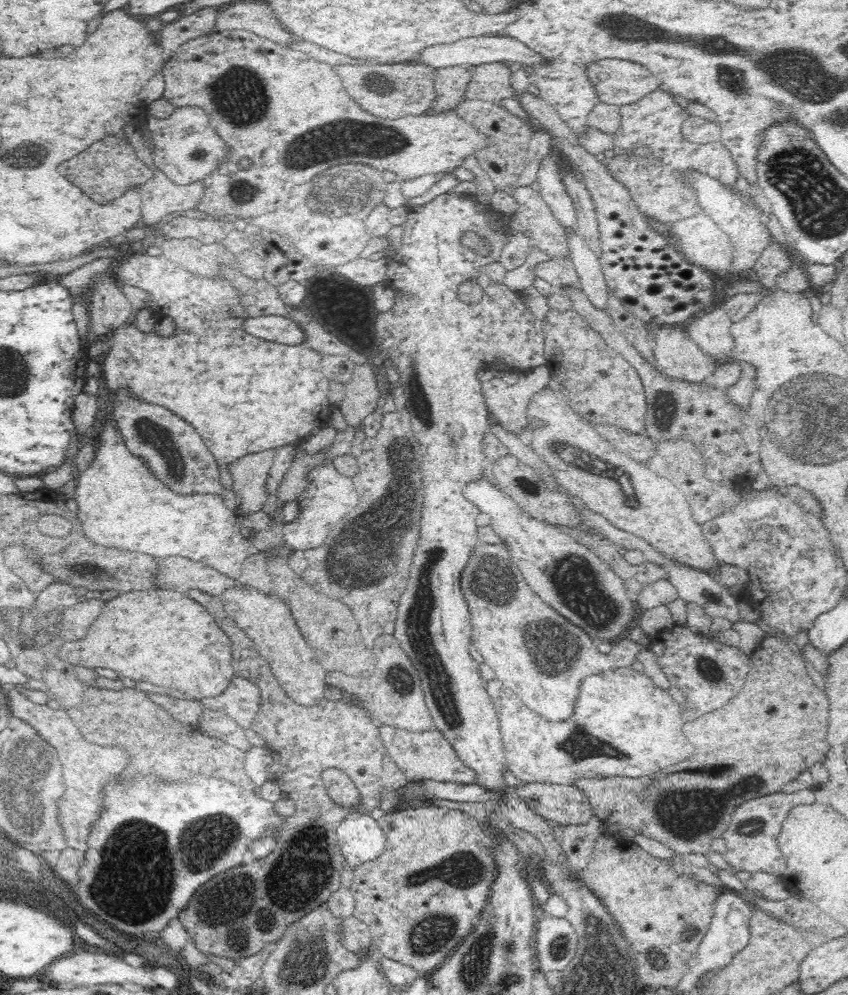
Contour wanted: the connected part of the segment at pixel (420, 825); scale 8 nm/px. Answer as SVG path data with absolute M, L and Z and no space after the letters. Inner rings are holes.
M406 793L401 798L401 806L397 811L393 813L387 812L385 816L378 818L377 821L386 837L385 851L377 859L369 860L368 863L362 863L354 868L349 888L355 898L355 908L352 915L368 927L373 938L373 946L376 946L384 957L396 960L396 962L406 966L411 966L419 974L430 974L435 971L455 951L455 948L463 942L463 938L472 932L473 926L482 916L481 910L486 908L486 904L488 904L487 900L489 899L491 886L497 877L497 868L493 859L494 842L487 827L462 810L434 807L430 803L432 799L432 796L416 795L412 797L412 795Z

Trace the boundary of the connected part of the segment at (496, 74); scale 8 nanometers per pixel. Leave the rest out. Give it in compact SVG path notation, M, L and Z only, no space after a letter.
M502 62L486 63L475 66L472 71L466 100L485 100L499 104L502 99L515 98L517 95L509 81L514 66Z

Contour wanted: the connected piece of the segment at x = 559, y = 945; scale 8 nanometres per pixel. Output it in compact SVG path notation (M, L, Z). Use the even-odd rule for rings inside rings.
M549 914L537 920L534 941L537 968L543 973L563 971L573 960L579 944L570 921Z

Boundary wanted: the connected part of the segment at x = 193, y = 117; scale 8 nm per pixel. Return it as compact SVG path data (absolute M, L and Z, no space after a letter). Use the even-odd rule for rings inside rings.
M196 106L175 107L171 116L164 119L148 116L144 126L150 130L156 148L156 160L162 166L162 172L176 184L204 180L216 168L216 160L222 158L224 152L228 152L226 144L213 128L209 114ZM202 152L206 154L202 156Z

